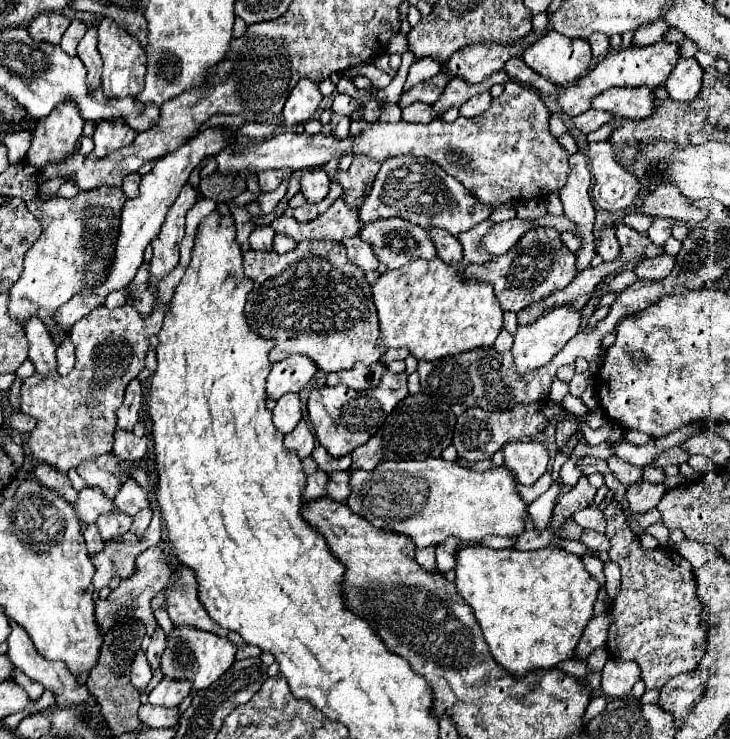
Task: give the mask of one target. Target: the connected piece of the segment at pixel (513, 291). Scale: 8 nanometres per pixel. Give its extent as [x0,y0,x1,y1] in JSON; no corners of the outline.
[464,226,574,312]

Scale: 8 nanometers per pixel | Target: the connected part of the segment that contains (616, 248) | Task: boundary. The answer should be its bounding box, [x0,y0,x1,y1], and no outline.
[598,230,620,262]

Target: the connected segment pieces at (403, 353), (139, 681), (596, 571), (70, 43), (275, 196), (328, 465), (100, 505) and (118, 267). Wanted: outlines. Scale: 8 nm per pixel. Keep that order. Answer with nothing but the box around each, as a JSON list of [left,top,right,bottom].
[[380,348,410,364],[130,650,152,692],[582,554,605,588],[60,20,88,56],[258,181,288,215],[312,446,350,474],[72,488,114,524],[58,128,230,330]]

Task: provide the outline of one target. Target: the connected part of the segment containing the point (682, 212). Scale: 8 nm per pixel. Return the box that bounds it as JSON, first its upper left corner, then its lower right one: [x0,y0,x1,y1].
[638,184,708,222]

